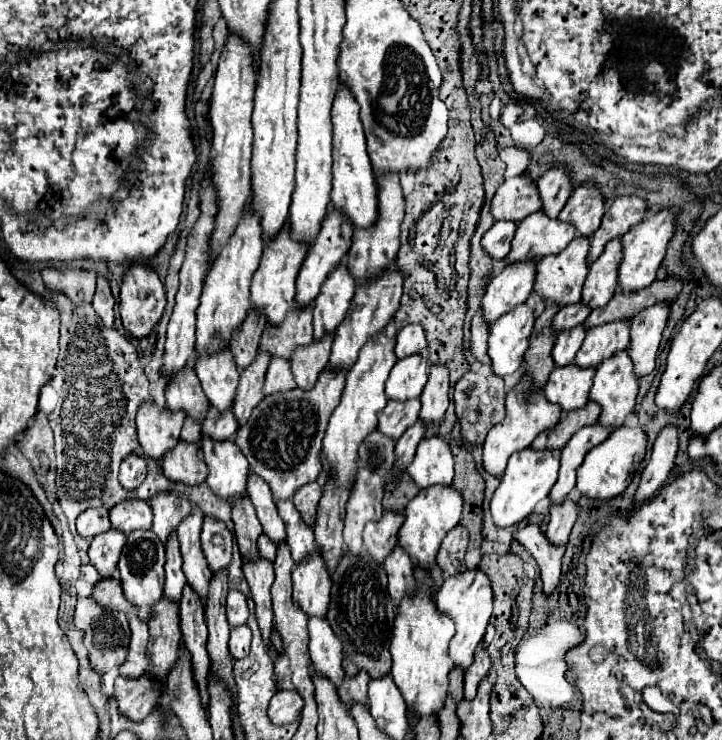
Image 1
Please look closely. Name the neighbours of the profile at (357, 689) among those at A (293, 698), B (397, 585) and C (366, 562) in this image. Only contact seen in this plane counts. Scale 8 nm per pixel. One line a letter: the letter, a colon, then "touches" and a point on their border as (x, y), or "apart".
A: apart
B: apart
C: touches (358, 670)

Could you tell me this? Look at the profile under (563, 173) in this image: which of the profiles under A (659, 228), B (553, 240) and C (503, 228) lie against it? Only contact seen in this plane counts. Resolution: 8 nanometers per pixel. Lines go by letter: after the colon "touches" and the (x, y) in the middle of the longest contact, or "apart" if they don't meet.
A: apart
B: touches (548, 215)
C: apart

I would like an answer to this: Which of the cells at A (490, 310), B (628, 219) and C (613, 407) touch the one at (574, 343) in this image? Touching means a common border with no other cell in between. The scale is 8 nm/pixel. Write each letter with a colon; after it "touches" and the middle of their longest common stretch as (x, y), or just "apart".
A: apart
B: apart
C: apart

